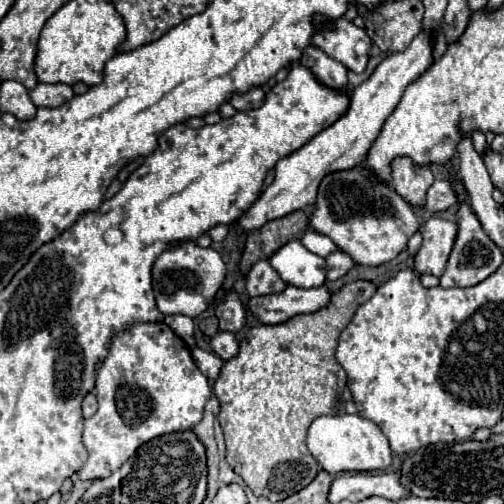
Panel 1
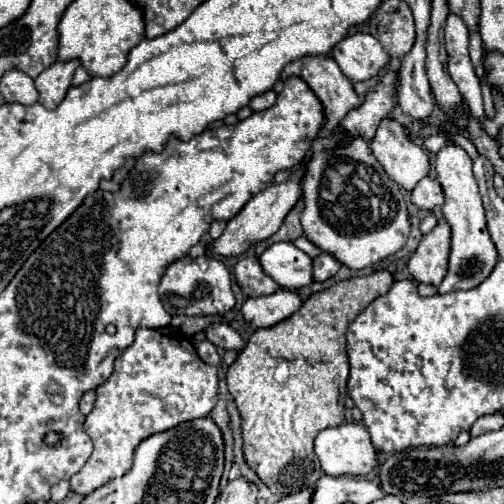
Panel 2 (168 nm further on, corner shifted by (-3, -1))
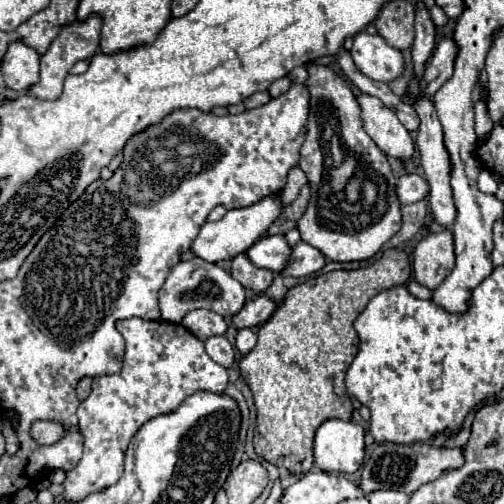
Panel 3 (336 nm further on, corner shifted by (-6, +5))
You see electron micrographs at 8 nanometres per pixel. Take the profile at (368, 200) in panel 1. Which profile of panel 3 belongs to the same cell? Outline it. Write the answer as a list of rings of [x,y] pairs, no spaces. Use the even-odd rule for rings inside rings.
[[[308,62],[306,70],[308,70],[306,86],[310,90],[312,100],[310,100],[310,116],[308,116],[308,134],[300,150],[300,168],[308,178],[312,198],[304,216],[298,222],[298,230],[302,240],[316,246],[328,260],[362,262],[376,256],[380,248],[402,226],[402,212],[400,212],[402,204],[396,194],[398,180],[392,174],[388,158],[378,150],[378,146],[366,134],[358,100],[350,90],[348,82],[328,66],[318,66]]]

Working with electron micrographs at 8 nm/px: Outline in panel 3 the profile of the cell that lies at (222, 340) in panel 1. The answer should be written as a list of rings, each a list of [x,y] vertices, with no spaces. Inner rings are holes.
[[[192,310],[184,316],[182,326],[186,326],[192,334],[196,334],[200,340],[210,338],[210,336],[222,336],[228,330],[226,320],[210,310]]]

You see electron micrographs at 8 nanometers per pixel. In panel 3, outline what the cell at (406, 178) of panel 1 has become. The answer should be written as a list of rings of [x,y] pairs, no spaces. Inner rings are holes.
[[[368,94],[358,96],[358,102],[362,108],[364,130],[376,142],[376,146],[386,156],[410,162],[414,156],[414,140],[396,118],[396,112]]]

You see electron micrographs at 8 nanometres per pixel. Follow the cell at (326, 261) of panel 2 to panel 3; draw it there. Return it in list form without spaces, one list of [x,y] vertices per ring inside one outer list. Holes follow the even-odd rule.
[[[298,242],[292,248],[292,258],[288,266],[282,270],[282,276],[312,276],[320,272],[324,264],[326,264],[326,258],[318,248],[306,242]]]

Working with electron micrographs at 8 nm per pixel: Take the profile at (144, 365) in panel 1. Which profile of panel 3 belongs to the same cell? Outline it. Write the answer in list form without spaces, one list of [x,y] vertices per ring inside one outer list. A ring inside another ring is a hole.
[[[118,320],[118,332],[126,340],[122,370],[112,376],[98,376],[92,394],[78,406],[78,430],[84,436],[84,454],[78,466],[66,472],[64,498],[78,502],[92,492],[116,484],[124,470],[124,452],[140,426],[160,414],[174,412],[196,392],[222,394],[228,386],[228,372],[204,352],[204,342],[182,324],[164,320]]]

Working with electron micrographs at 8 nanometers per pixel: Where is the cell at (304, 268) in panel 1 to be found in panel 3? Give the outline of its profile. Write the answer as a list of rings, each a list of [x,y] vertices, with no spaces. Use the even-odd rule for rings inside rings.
[[[264,236],[252,248],[248,248],[246,254],[258,268],[280,274],[292,256],[292,246],[284,236]]]

